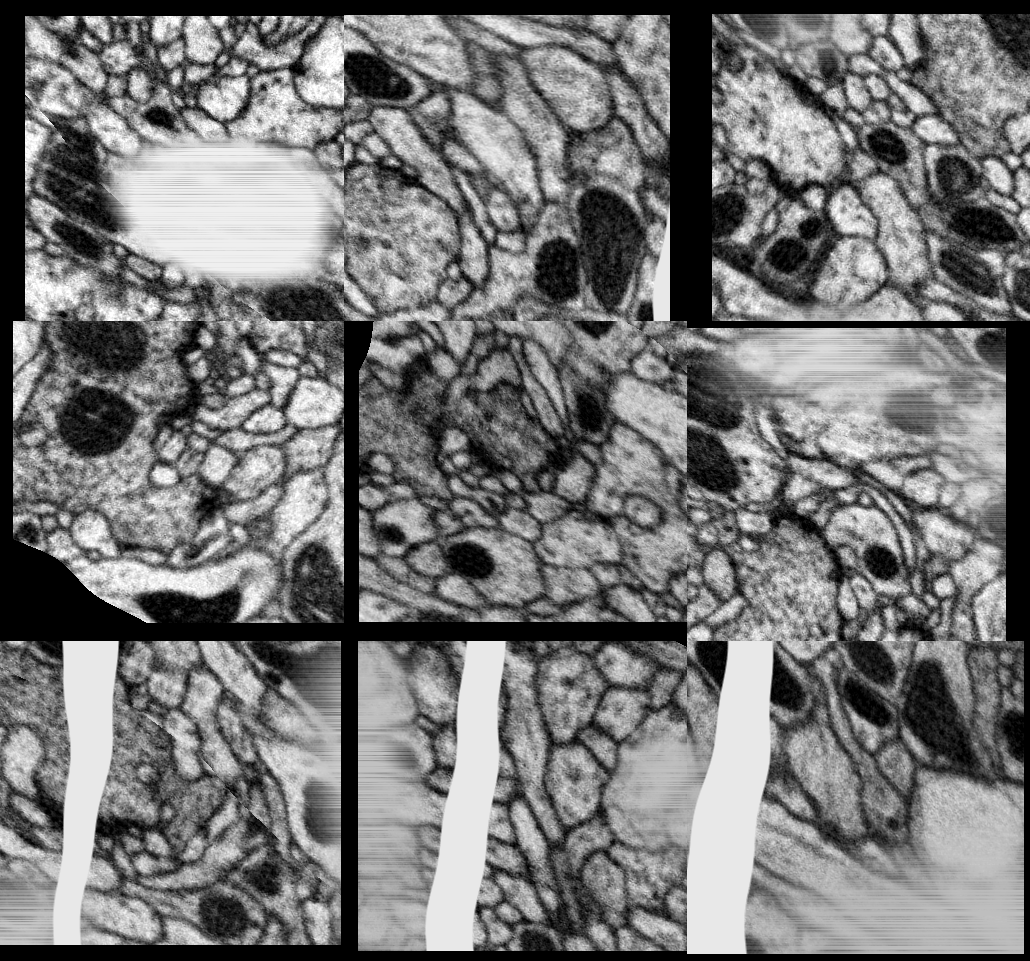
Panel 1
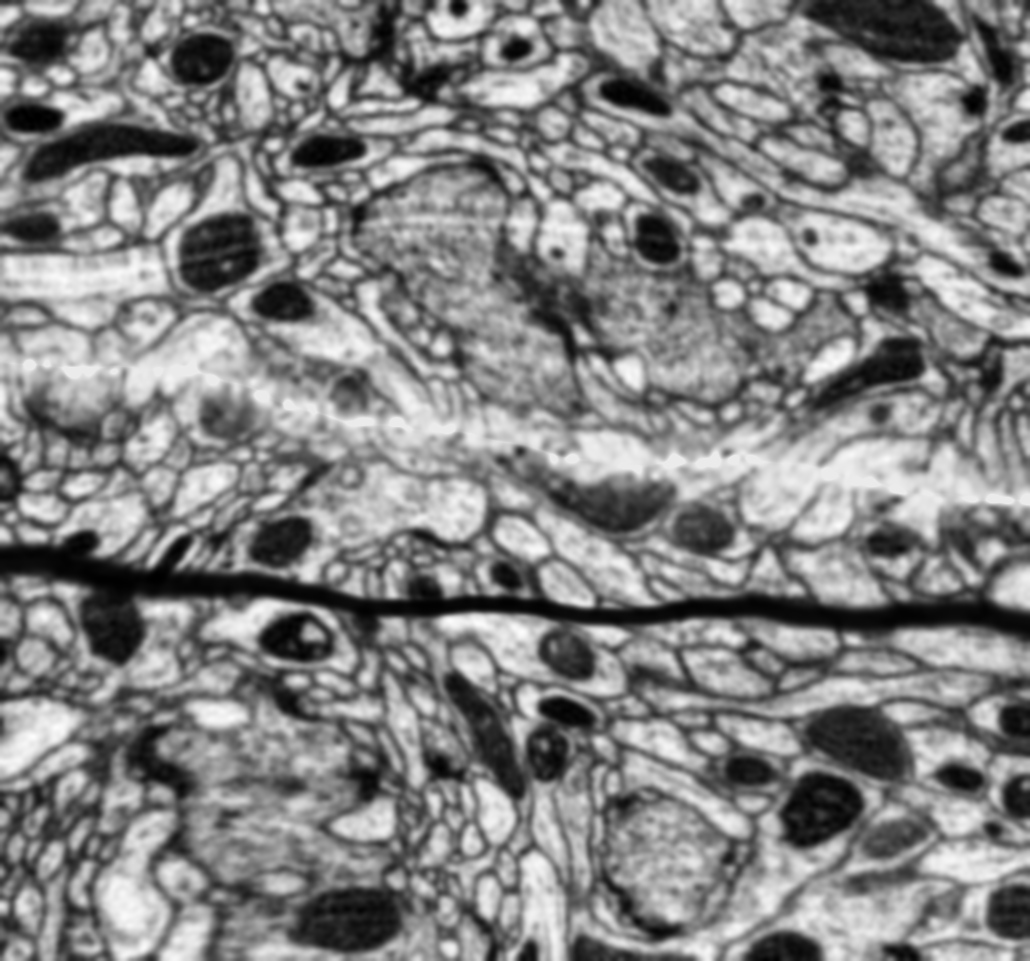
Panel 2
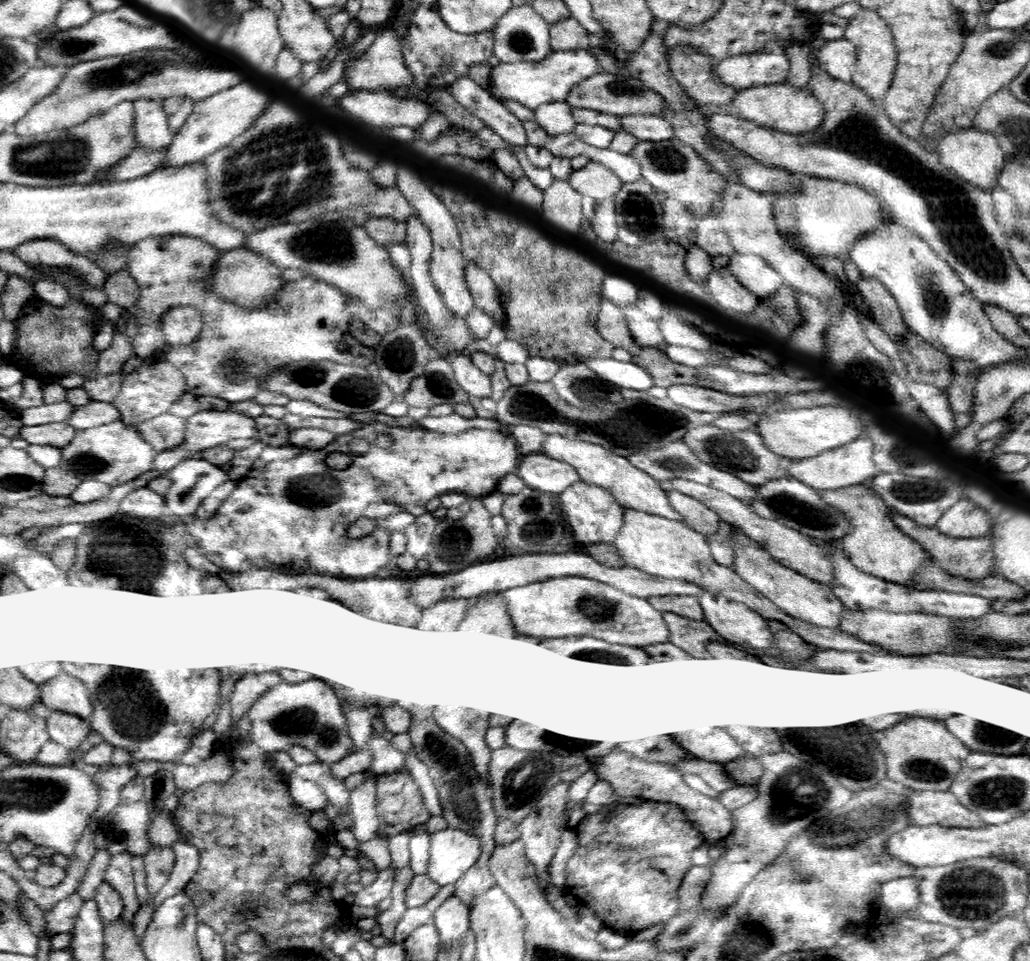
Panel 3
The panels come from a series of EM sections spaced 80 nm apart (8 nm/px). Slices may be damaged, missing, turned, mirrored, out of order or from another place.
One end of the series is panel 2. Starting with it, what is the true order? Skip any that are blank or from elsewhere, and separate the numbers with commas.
2, 3, 1

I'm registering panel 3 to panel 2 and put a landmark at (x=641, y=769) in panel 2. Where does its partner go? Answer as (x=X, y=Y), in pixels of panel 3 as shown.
(x=633, y=777)

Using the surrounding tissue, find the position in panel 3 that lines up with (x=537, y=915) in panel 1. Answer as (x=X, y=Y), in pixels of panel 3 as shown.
(x=655, y=129)

